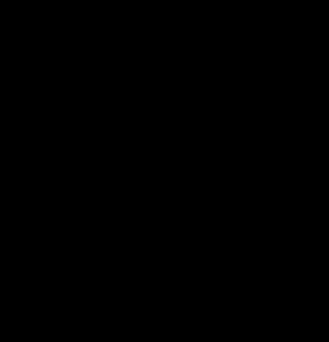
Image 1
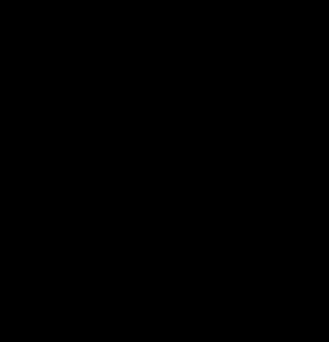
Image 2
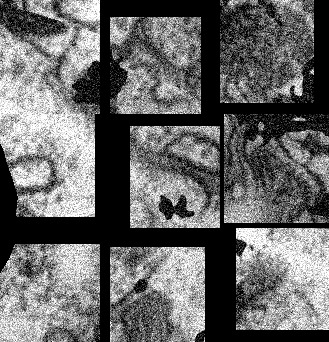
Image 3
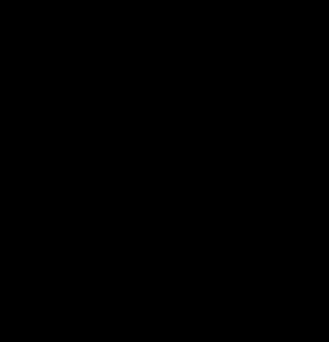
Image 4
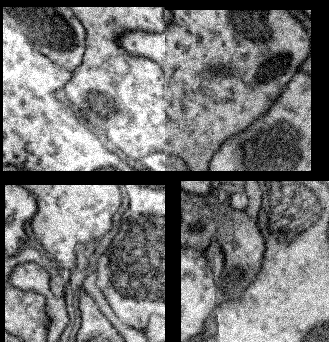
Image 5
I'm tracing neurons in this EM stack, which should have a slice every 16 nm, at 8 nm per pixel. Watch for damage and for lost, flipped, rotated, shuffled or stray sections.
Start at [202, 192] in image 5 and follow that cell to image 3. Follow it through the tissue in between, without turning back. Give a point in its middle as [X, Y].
[199, 154]

